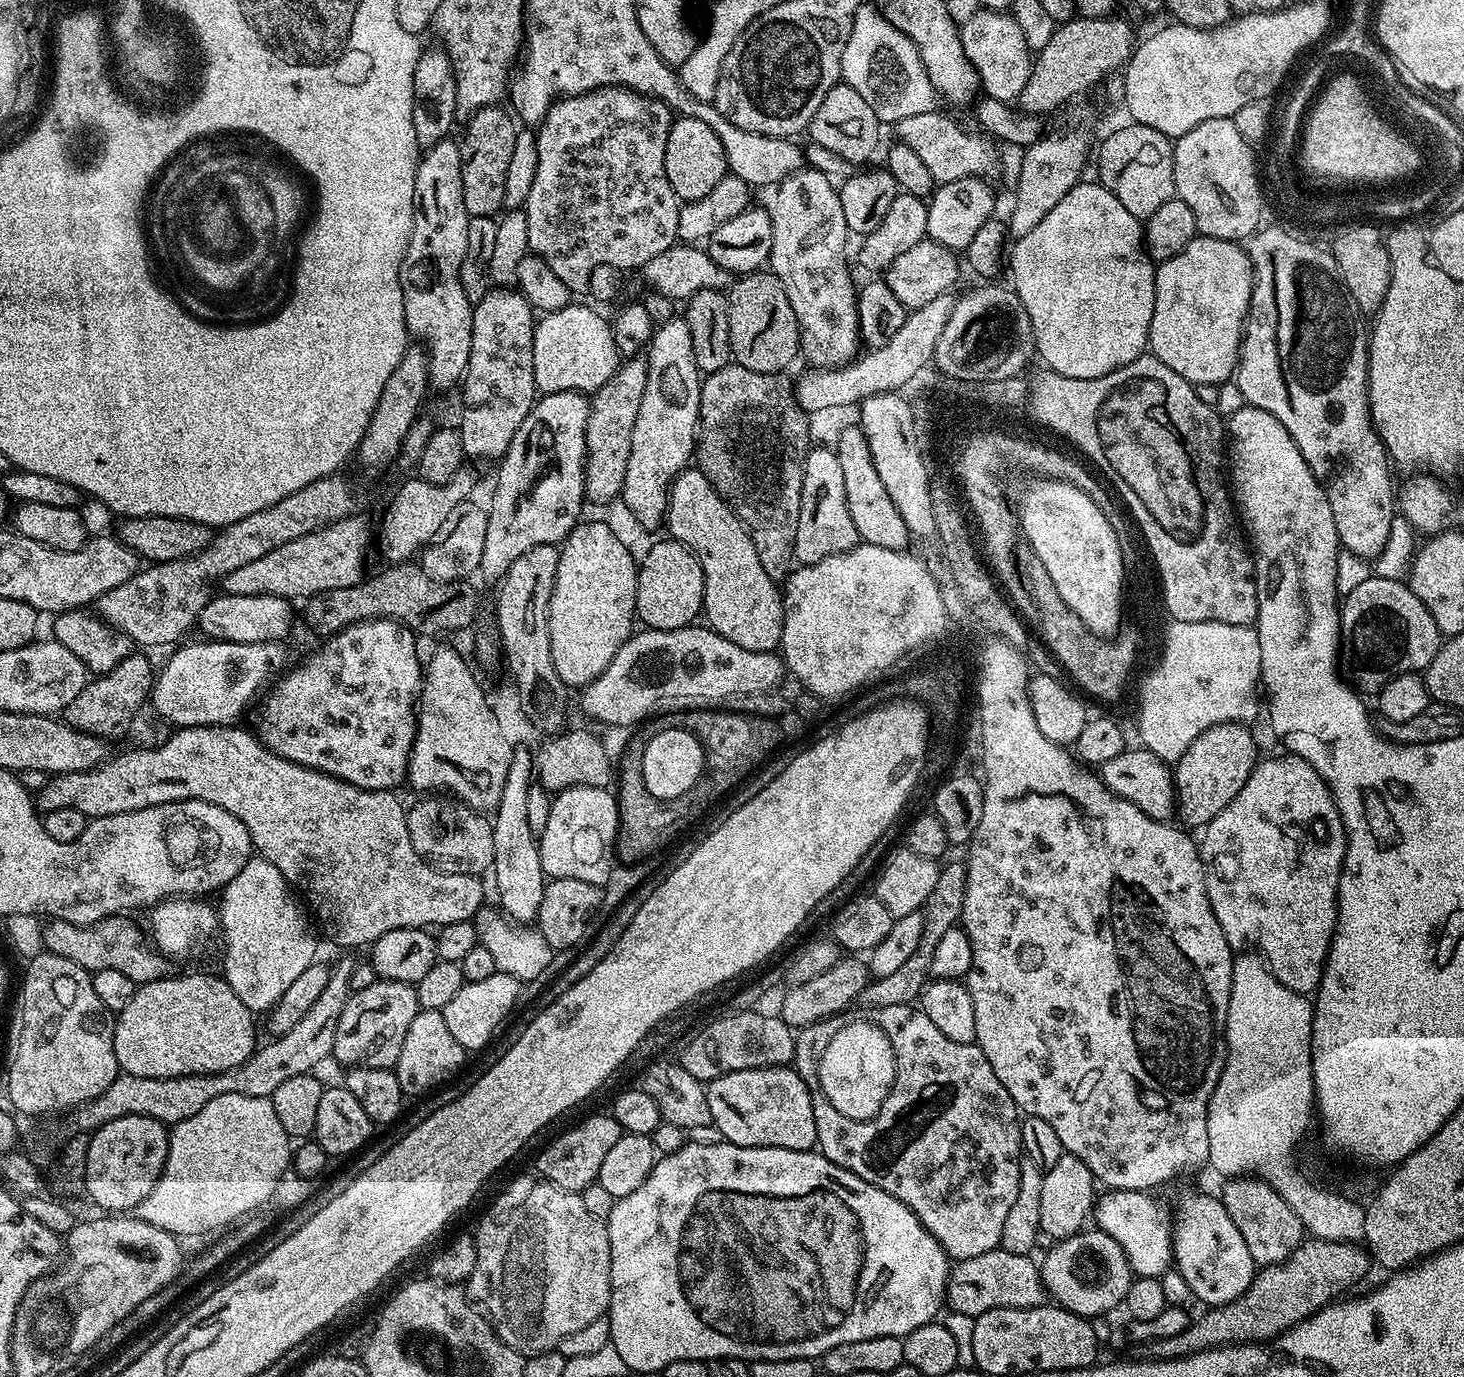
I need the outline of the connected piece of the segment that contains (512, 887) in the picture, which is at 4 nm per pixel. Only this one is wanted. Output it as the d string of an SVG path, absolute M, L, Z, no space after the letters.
M517 747L512 753L506 786L502 786L502 798L494 813L494 862L491 871L496 872L496 892L504 907L503 915L520 926L528 926L535 921L546 883L540 861L538 836L530 830L530 790L533 787L533 753Z

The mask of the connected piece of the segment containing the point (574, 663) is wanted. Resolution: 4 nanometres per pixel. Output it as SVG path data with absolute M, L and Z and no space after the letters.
M600 518L577 524L559 549L558 574L548 607L550 650L558 678L569 689L580 690L610 666L614 654L633 635L638 562Z

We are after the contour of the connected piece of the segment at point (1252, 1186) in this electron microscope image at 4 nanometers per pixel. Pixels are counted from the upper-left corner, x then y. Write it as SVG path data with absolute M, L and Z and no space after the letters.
M1241 1174L1223 1181L1224 1189L1218 1192L1220 1201L1226 1206L1226 1214L1238 1226L1238 1234L1242 1234L1246 1242L1246 1250L1250 1250L1250 1258L1258 1266L1282 1262L1305 1239L1306 1233L1302 1222L1298 1222L1298 1214L1286 1206L1286 1202L1278 1193L1259 1178Z

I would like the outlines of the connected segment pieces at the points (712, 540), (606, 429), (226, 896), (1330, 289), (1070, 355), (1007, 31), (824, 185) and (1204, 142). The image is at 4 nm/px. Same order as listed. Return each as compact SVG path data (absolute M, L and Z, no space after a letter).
M689 466L683 472L679 472L676 479L672 481L672 487L668 493L668 514L666 517L667 535L671 539L677 540L682 546L686 546L698 558L698 562L702 566L702 578L704 579L704 607L702 616L707 627L713 628L718 634L722 634L722 638L726 638L729 642L734 642L734 646L742 646L742 650L758 650L759 652L776 652L780 647L780 639L782 638L782 626L784 625L784 598L781 589L778 587L777 581L770 578L770 574L766 574L766 570L762 570L762 562L758 562L758 550L754 546L754 542L750 538L747 528L738 517L733 514L732 507L721 498L714 490L714 486L710 486L710 482L706 478L706 474L702 474L699 467Z
M643 355L633 356L625 359L621 363L620 369L610 378L610 382L606 382L606 386L602 386L598 391L591 393L590 407L588 409L588 421L586 422L586 446L588 447L588 455L584 458L584 495L589 501L592 500L601 506L607 506L617 499L623 493L624 479L626 478L626 462L630 462L630 438L634 434L634 422L638 419L638 406L642 406L642 394L646 391L646 374L648 373L648 362Z
M259 854L253 855L246 866L230 878L218 899L218 928L222 936L224 932L225 944L224 980L252 1013L267 1014L297 980L298 974L317 959L317 929L305 905L296 901L297 893L282 870Z
M1261 227L1251 237L1250 255L1252 257L1252 293L1250 294L1250 306L1248 316L1244 319L1244 334L1240 342L1240 361L1236 363L1234 381L1242 390L1245 405L1266 410L1266 414L1274 414L1286 430L1290 430L1290 438L1298 446L1302 458L1306 458L1306 466L1314 474L1314 478L1324 488L1326 498L1330 502L1330 514L1334 514L1334 526L1340 539L1341 549L1367 562L1375 561L1378 554L1386 547L1386 538L1390 536L1392 517L1397 515L1398 500L1394 495L1394 484L1392 488L1392 476L1388 473L1390 461L1388 453L1384 450L1384 444L1376 433L1376 427L1372 423L1372 415L1368 409L1368 332L1366 324L1363 324L1362 313L1352 301L1348 291L1344 288L1344 282L1340 278L1340 271L1336 265L1336 259L1332 257L1327 247L1319 248L1284 228Z
M1081 182L1074 185L1070 194L1066 194L1066 198L1062 198L1062 202L1058 202L1058 206L1054 206L1054 210L1050 210L1050 214L1046 214L1046 218L1042 218L1042 222L1038 222L1038 226L1034 226L1034 230L1030 230L1030 234L1019 237L1015 243L1016 245L1013 248L1011 245L1010 248L1010 268L1012 264L1010 284L1022 302L1026 314L1030 314L1030 326L1034 330L1036 339L1036 352L1039 359L1040 356L1044 359L1043 367L1052 368L1066 378L1093 380L1102 378L1106 374L1134 362L1134 358L1145 355L1148 348L1150 318L1154 314L1156 268L1152 257L1148 255L1144 247L1141 221L1137 220L1134 214L1130 214L1130 210L1126 210L1126 206L1122 206L1122 202L1118 202L1118 198L1114 198L1114 194L1110 194L1110 190L1106 190L1104 185L1099 182L1093 182L1093 184Z
M981 10L974 18L966 18L959 30L962 50L978 74L983 95L1005 102L1019 101L1022 86L1026 86L1026 78L1032 73L1034 52L1026 46L1026 38L1022 38L1016 19L1007 11Z
M805 166L799 172L795 172L793 176L786 177L782 183L775 185L774 192L776 192L776 197L773 198L772 204L770 203L772 245L768 255L768 264L770 265L770 271L782 282L782 286L786 290L786 298L790 298L790 306L794 306L794 318L798 320L798 326L800 327L800 351L803 359L808 359L812 363L809 365L816 368L842 368L844 365L853 363L857 359L858 353L862 348L862 341L860 338L858 310L856 309L858 284L857 281L852 281L852 276L848 273L848 264L844 261L844 247L847 246L848 240L850 241L850 233L846 226L846 218L842 218L842 202L840 201L837 185L826 174Z
M1230 118L1202 122L1175 141L1172 157L1176 196L1190 206L1199 235L1244 242L1261 227L1262 176L1259 171L1256 173L1256 156L1252 152L1255 152L1253 145L1238 134L1238 126Z

